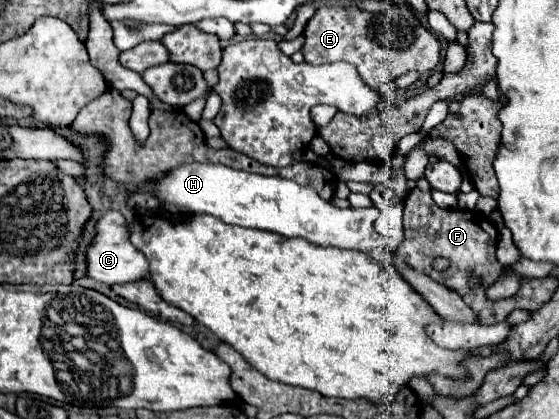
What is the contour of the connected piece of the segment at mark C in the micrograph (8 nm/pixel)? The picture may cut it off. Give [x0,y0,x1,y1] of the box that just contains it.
[86,210,148,286]

